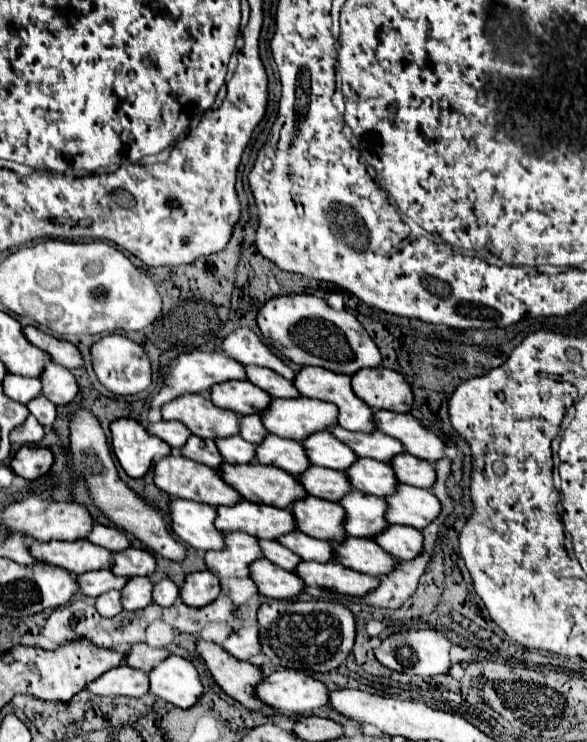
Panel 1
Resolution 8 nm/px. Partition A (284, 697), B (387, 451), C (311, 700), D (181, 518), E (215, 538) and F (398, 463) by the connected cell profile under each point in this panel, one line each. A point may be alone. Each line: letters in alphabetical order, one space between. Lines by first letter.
A C
B
D E
F

